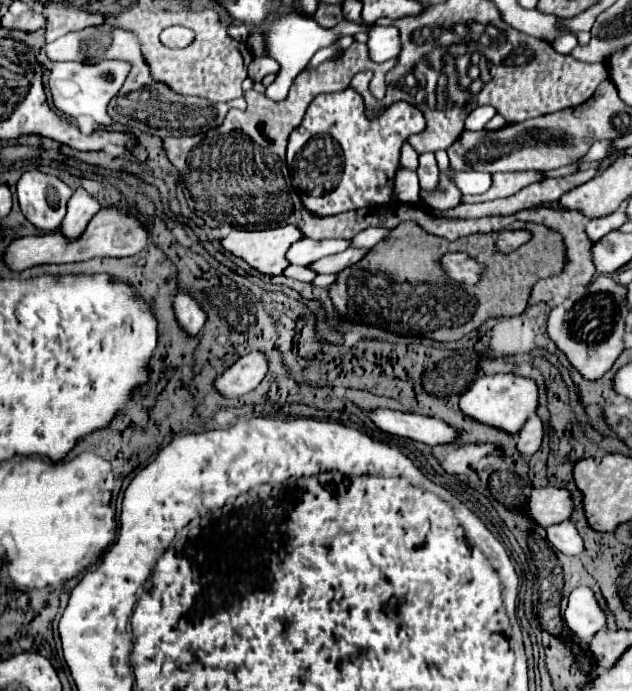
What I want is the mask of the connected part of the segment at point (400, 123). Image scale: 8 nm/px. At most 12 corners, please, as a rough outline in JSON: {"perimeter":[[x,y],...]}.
{"perimeter":[[318,94],[288,168],[318,216],[388,204],[422,112]]}

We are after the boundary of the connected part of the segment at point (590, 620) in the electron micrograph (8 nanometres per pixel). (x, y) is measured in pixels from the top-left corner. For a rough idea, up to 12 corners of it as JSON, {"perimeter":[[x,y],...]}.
{"perimeter":[[578,586],[564,612],[586,644],[606,626],[606,610],[588,586]]}

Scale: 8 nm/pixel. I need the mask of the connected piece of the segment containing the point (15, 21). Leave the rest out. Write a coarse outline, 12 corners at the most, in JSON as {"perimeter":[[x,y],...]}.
{"perimeter":[[34,10],[20,16],[8,12],[2,18],[6,28],[38,30],[44,28],[44,16]]}

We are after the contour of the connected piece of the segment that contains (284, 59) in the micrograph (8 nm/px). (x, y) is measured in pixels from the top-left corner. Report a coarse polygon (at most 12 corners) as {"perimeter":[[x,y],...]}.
{"perimeter":[[282,8],[266,34],[268,56],[280,64],[266,88],[284,100],[292,80],[320,48],[366,32],[342,22],[324,30]]}

